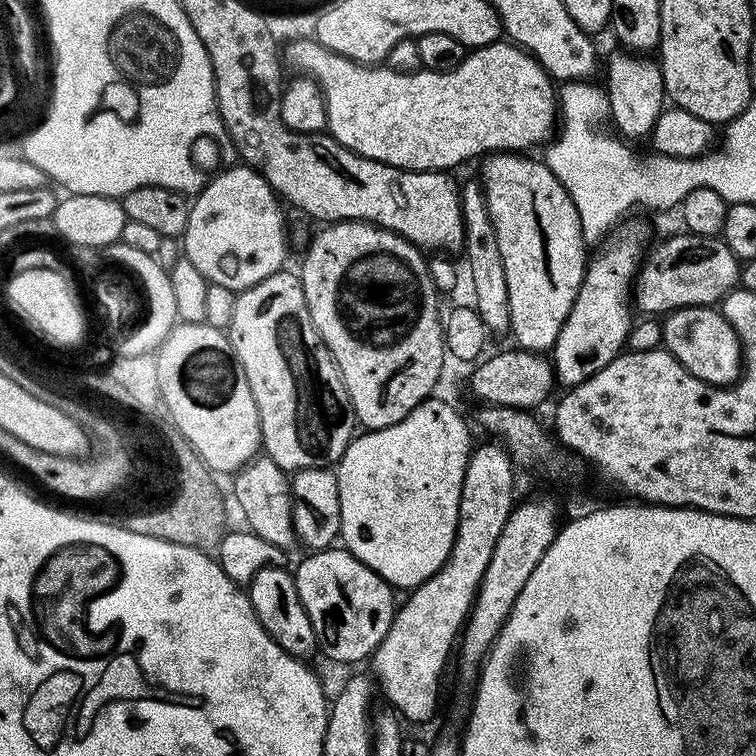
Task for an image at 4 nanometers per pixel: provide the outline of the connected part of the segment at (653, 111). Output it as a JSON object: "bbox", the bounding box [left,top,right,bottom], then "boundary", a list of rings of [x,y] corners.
{"bbox":[606,50,666,142],"boundary":[[[616,50],[608,60],[608,92],[606,88],[606,108],[612,111],[615,131],[628,142],[643,132],[644,135],[651,133],[665,107],[666,93],[659,63],[644,54]]]}

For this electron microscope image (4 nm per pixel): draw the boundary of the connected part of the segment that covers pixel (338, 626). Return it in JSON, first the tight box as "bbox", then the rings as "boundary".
{"bbox":[294,546,398,664],"boundary":[[[333,546],[313,551],[294,568],[298,598],[302,598],[302,606],[306,606],[306,614],[310,618],[310,626],[314,626],[314,634],[319,641],[318,648],[332,660],[340,664],[356,664],[359,660],[367,661],[376,647],[386,638],[386,630],[390,630],[392,620],[398,607],[397,593],[391,584],[387,584],[370,566],[366,566],[343,546]]]}

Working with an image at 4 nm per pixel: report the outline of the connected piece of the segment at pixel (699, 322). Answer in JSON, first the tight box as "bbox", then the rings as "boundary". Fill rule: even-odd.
{"bbox":[663,307,744,386],"boundary":[[[715,307],[677,308],[663,317],[663,347],[694,378],[707,384],[731,386],[744,371],[744,350],[738,334],[730,326],[723,311]]]}

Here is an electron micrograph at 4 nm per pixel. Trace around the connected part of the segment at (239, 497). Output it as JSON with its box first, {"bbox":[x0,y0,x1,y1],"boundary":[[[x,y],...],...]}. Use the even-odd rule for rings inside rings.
{"bbox":[234,454,297,549],"boundary":[[[260,454],[249,460],[234,477],[234,498],[242,506],[252,531],[266,538],[266,542],[274,542],[274,546],[291,549],[291,544],[295,545],[297,538],[296,531],[292,528],[294,497],[289,473],[277,466],[266,454]]]}

